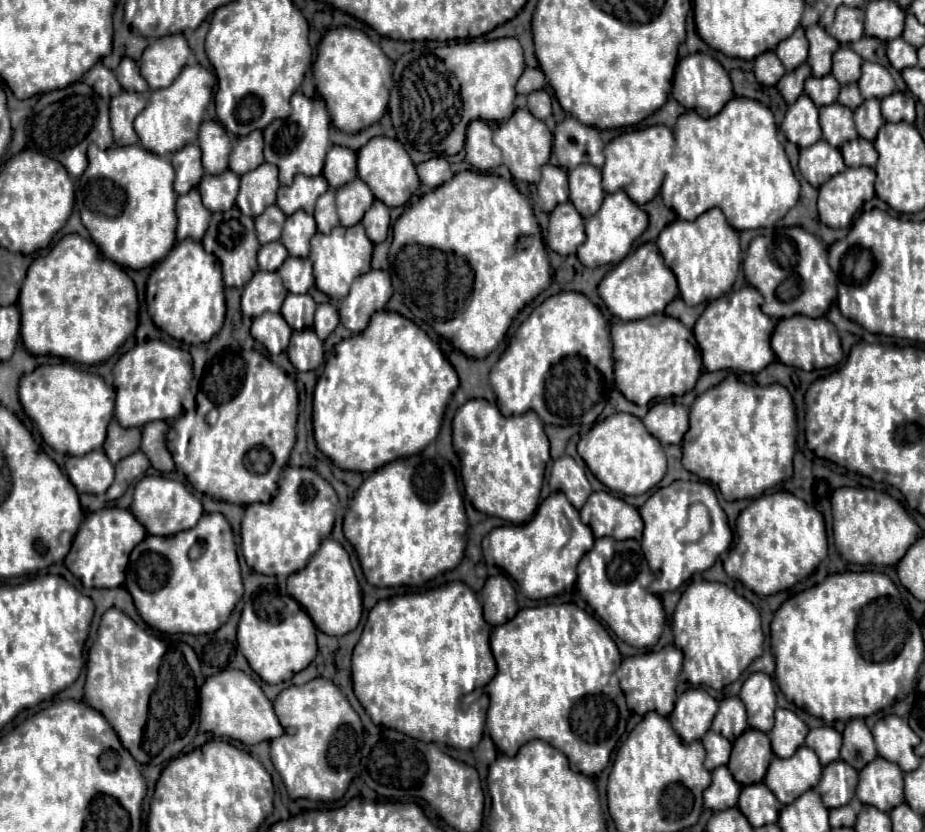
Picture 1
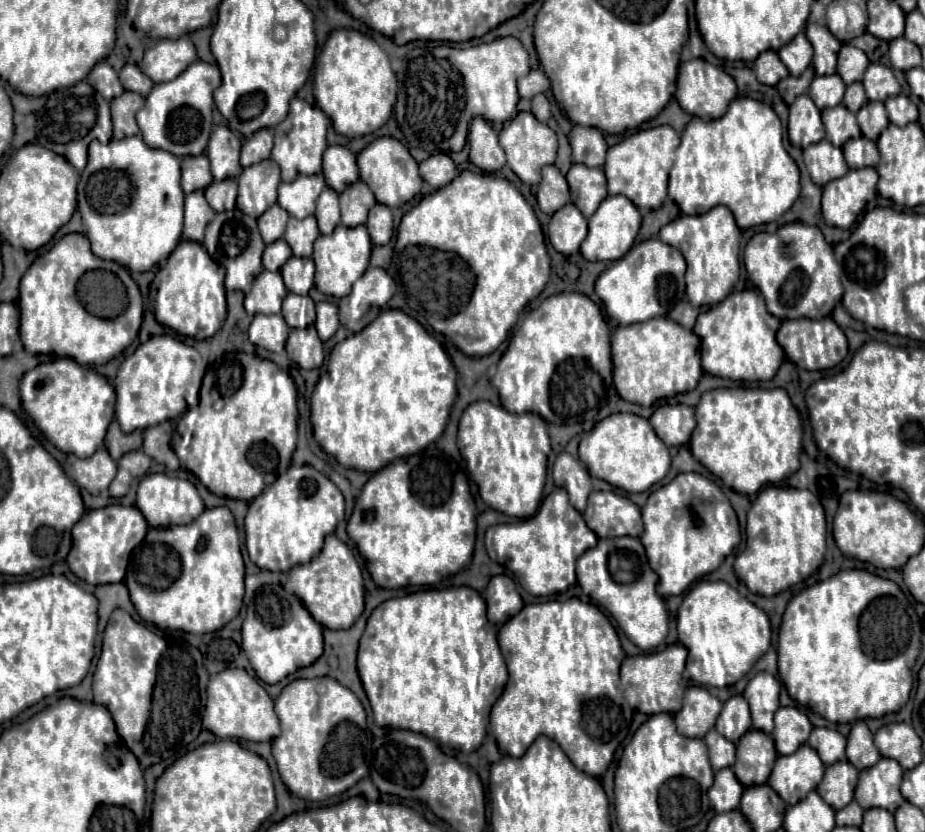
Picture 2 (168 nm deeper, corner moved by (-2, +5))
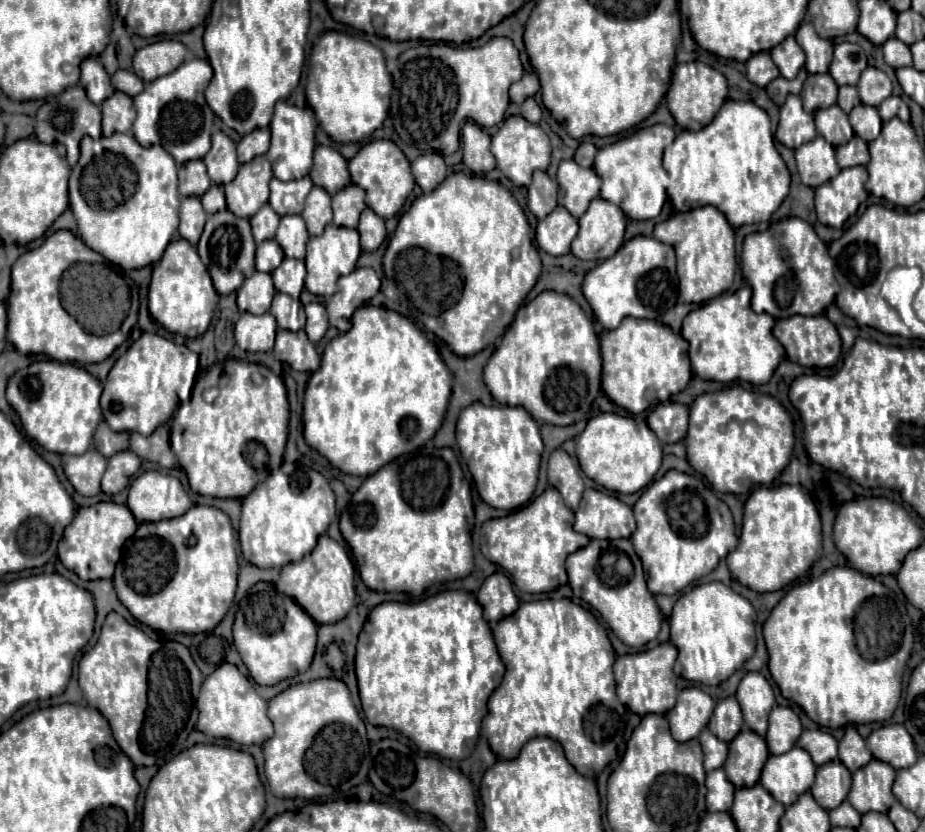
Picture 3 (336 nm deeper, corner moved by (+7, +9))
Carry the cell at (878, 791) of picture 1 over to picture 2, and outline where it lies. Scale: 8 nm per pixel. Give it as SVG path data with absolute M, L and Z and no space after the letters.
M881 758L879 764L861 770L859 784L855 788L855 800L861 808L885 808L895 812L899 804L903 804L903 796L899 792L899 784L903 778L903 768L897 760Z

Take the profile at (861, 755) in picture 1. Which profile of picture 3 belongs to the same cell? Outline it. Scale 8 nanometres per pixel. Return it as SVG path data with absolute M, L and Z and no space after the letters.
M854 726L846 728L846 734L838 744L838 758L846 764L846 768L850 768L850 772L856 772L872 760L872 754L866 748L864 738L856 732Z

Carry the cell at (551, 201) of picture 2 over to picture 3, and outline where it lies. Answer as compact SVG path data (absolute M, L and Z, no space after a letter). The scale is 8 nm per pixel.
M534 172L534 180L528 188L528 208L538 220L548 216L556 208L556 192L556 180L552 180L546 172Z

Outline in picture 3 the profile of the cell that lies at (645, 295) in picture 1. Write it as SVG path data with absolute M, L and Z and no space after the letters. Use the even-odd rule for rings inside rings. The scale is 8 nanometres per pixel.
M636 236L622 244L622 248L608 260L600 262L594 270L590 270L582 282L584 298L588 300L594 318L606 328L614 330L626 316L658 320L662 312L668 310L668 300L674 300L674 292L678 288L676 278L676 258L672 246L652 238L652 236ZM638 288L652 288L652 304L660 300L660 304L646 306L638 296Z

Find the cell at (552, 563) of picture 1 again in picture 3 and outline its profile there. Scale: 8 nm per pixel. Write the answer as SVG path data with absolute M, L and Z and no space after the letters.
M546 488L544 494L534 498L524 508L504 518L484 522L481 527L480 550L490 562L502 566L510 574L518 590L530 594L552 592L568 583L568 575L564 570L566 556L590 542L588 536L574 532L572 526L574 512L566 508L556 488Z

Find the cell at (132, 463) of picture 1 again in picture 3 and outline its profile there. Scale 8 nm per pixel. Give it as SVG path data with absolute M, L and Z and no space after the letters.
M130 450L118 452L112 458L108 458L108 470L102 478L102 492L104 494L122 492L130 484L130 478L138 472L138 468L140 458Z

